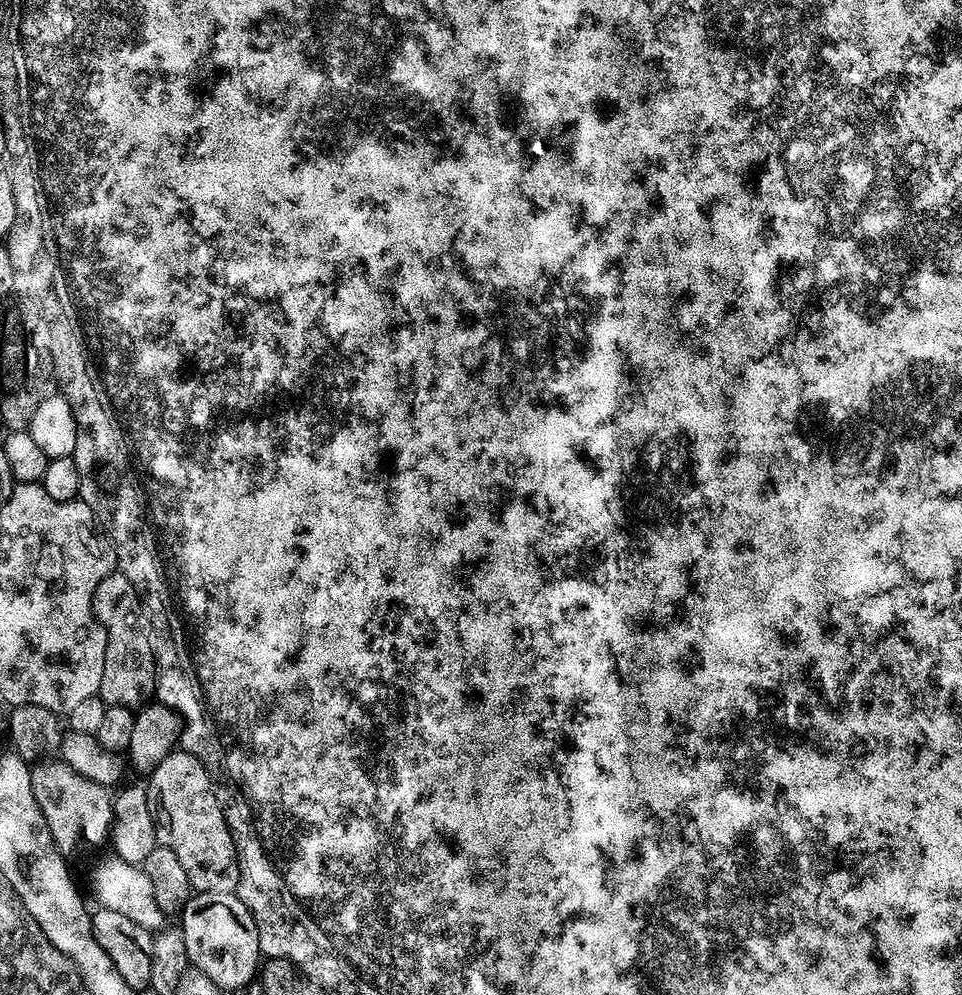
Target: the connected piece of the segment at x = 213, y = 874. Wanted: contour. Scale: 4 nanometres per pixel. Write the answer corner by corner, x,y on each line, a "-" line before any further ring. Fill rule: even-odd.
177,750
162,758
147,780
157,845
174,850
196,892
235,892
240,881
236,843
206,766
194,754

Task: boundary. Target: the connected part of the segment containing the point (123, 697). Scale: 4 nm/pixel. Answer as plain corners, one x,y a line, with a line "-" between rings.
118,570
98,582
98,590
94,590
92,614
96,621
106,630
106,662
102,666
102,686
98,693
105,705
126,706
136,710
149,703
156,691
156,655
152,652
152,638
146,609
142,603
142,594

